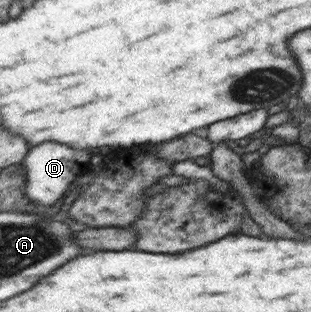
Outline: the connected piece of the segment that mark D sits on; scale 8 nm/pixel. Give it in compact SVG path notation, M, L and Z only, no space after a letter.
M41 142L33 146L33 150L29 150L28 156L22 162L27 170L27 182L23 191L27 192L29 199L41 205L51 205L61 197L65 198L71 190L71 183L77 179L77 174L89 162L89 156L89 152L75 150L59 142Z

